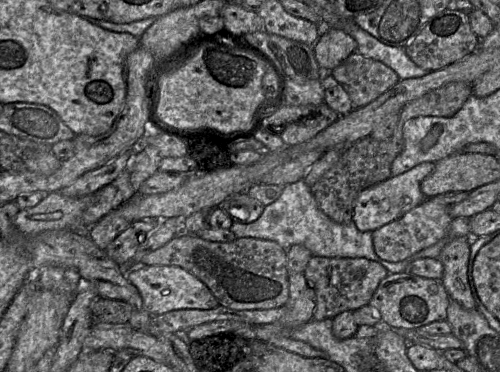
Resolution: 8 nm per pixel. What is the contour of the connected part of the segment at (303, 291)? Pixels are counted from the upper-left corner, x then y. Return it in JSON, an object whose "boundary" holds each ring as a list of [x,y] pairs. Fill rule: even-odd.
{"boundary":[[[288,273],[289,298],[284,315],[277,323],[255,327],[259,341],[268,342],[271,337],[289,336],[287,333],[313,319],[316,297],[308,286],[303,273]]]}

